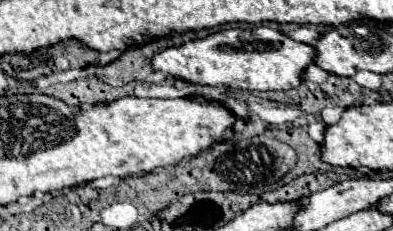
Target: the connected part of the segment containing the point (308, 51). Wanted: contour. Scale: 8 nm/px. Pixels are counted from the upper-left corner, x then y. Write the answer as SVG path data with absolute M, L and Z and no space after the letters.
M269 26L257 28L231 28L223 32L215 32L203 40L191 40L179 48L167 48L153 58L153 68L167 72L175 78L183 78L191 84L207 84L207 86L227 86L227 88L241 88L241 90L291 90L297 88L303 80L303 74L309 64L315 60L315 48L303 42L295 42L293 38L285 36L279 30Z

